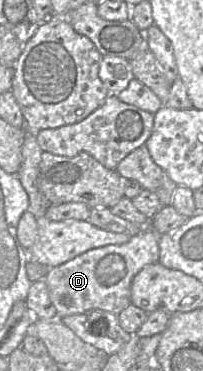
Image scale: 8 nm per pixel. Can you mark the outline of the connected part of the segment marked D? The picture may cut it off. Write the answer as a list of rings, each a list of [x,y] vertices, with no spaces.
[[[149,228],[142,230],[121,245],[91,249],[74,259],[50,268],[43,279],[48,287],[58,318],[91,310],[104,310],[118,315],[130,304],[131,283],[145,266],[159,260],[159,236]]]

